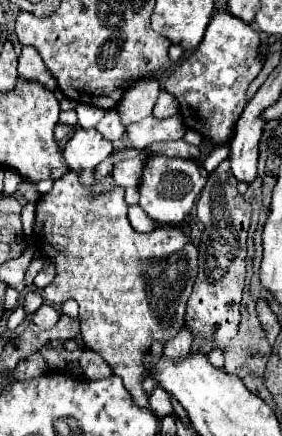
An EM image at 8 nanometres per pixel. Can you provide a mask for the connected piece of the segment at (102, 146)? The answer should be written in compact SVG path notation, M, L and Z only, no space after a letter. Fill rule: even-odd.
M74 127L74 137L64 147L64 157L72 171L78 173L80 181L94 185L94 171L112 153L112 143L98 135L96 129Z

